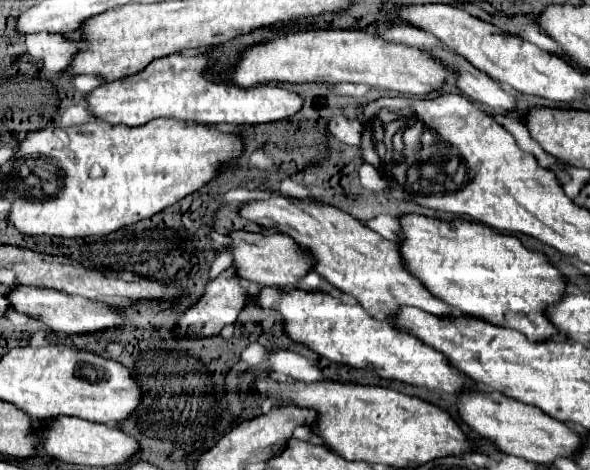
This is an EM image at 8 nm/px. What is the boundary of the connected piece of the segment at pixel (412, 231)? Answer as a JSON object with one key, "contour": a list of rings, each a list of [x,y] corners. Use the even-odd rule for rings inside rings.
{"contour":[[[401,215],[399,217],[401,225],[401,239],[397,241],[401,259],[407,267],[407,271],[421,279],[437,299],[445,299],[451,307],[457,307],[457,311],[465,315],[475,315],[481,319],[489,319],[489,323],[503,325],[509,329],[517,329],[529,339],[543,341],[551,339],[557,331],[555,327],[545,319],[543,311],[547,305],[557,303],[561,295],[565,293],[565,277],[547,261],[543,253],[529,251],[521,245],[521,241],[513,235],[499,233],[487,225],[473,223],[467,219],[437,219],[437,217],[425,217],[425,215]]]}

